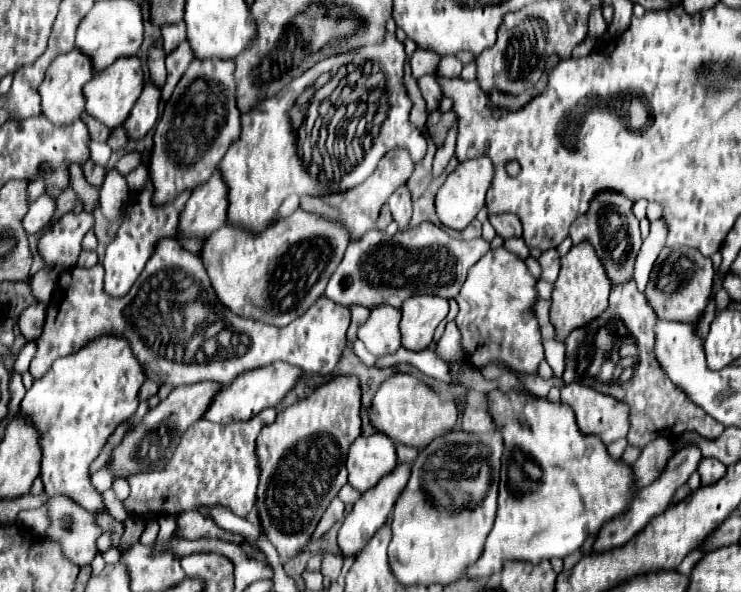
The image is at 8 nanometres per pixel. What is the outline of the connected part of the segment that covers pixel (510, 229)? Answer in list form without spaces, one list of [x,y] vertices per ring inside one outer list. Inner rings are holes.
[[[513,213],[491,215],[489,221],[491,221],[491,225],[495,227],[497,235],[501,235],[503,239],[509,239],[509,237],[521,237],[521,221],[519,221],[517,215],[513,215]]]

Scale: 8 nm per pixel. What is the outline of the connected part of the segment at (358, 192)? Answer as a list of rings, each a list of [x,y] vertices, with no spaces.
[[[393,149],[389,153],[385,153],[385,157],[381,159],[381,163],[377,165],[375,173],[361,185],[357,185],[355,189],[349,191],[341,191],[341,193],[331,193],[331,195],[323,195],[323,197],[303,197],[301,199],[301,209],[309,211],[313,215],[325,217],[329,221],[339,221],[349,229],[351,239],[359,239],[363,237],[369,229],[373,229],[377,225],[377,217],[379,211],[383,207],[383,203],[389,199],[389,195],[409,179],[413,171],[413,161],[409,157],[409,153],[405,149]]]

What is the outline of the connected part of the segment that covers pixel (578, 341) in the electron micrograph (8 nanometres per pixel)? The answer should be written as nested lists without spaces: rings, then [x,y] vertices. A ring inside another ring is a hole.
[[[635,279],[613,285],[609,307],[589,325],[577,327],[563,341],[565,345],[565,383],[581,383],[599,393],[627,401],[631,407],[629,445],[645,447],[657,433],[677,437],[683,431],[697,431],[701,437],[717,439],[725,427],[709,417],[699,405],[693,405],[681,389],[665,377],[655,357],[655,325],[657,315],[647,305],[645,295],[637,289]],[[585,331],[585,333],[583,333]]]

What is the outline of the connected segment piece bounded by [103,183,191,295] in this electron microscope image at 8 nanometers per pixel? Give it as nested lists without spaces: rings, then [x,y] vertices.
[[[147,183],[145,189],[139,191],[133,201],[129,201],[129,205],[125,209],[127,217],[121,223],[117,237],[109,243],[105,259],[103,259],[103,267],[105,267],[103,289],[107,295],[125,295],[133,287],[135,279],[141,275],[147,259],[151,257],[155,243],[161,237],[175,237],[177,239],[177,219],[179,219],[181,209],[185,207],[185,201],[189,199],[189,195],[191,195],[191,191],[185,191],[177,199],[173,199],[165,205],[159,205],[159,207],[153,207],[151,205],[151,183]]]

